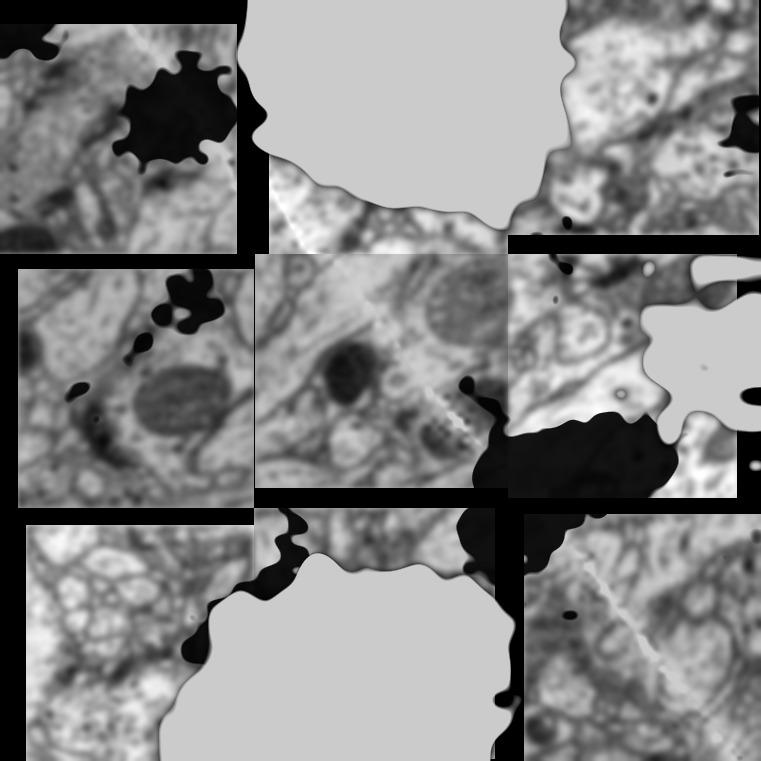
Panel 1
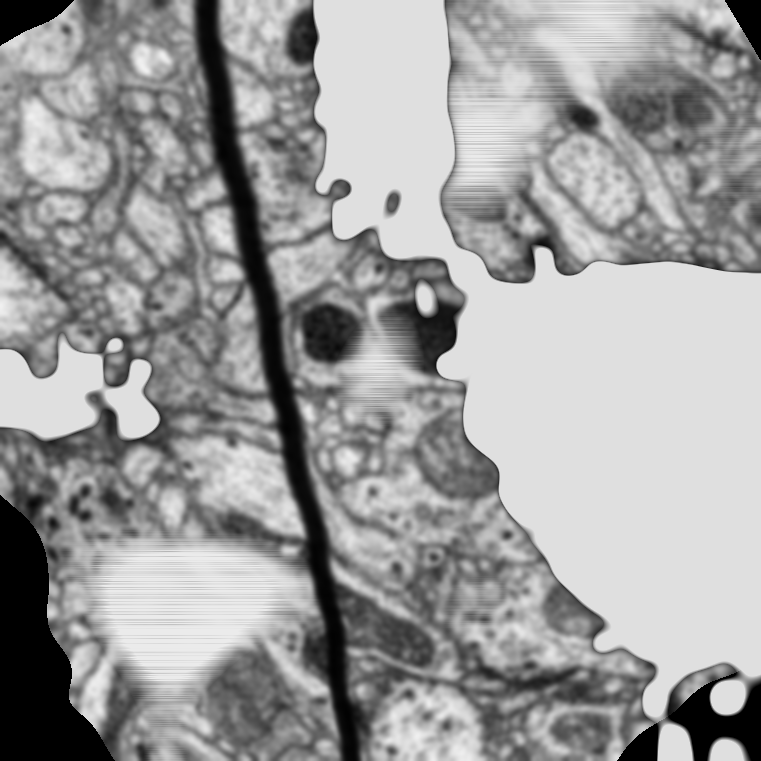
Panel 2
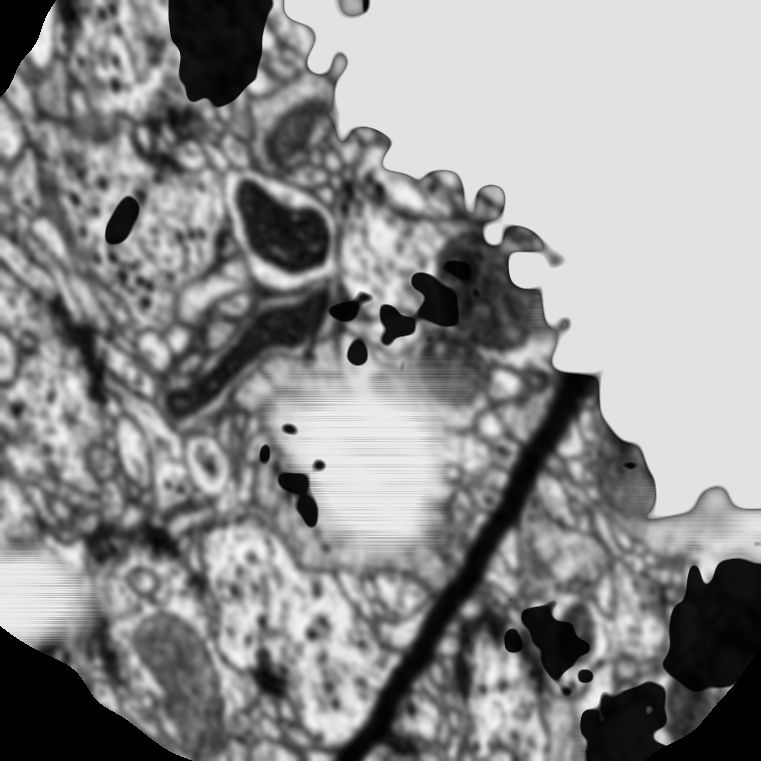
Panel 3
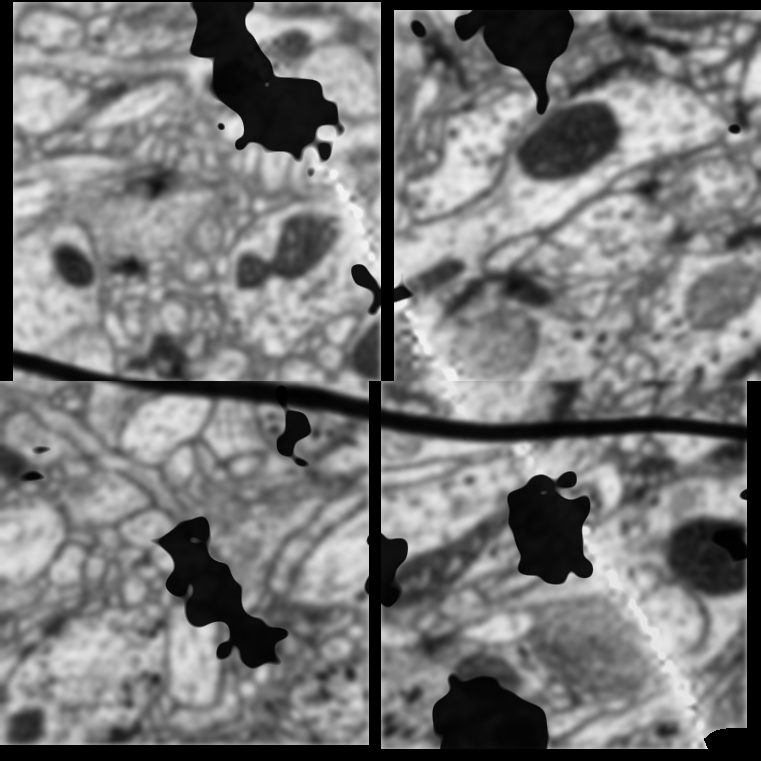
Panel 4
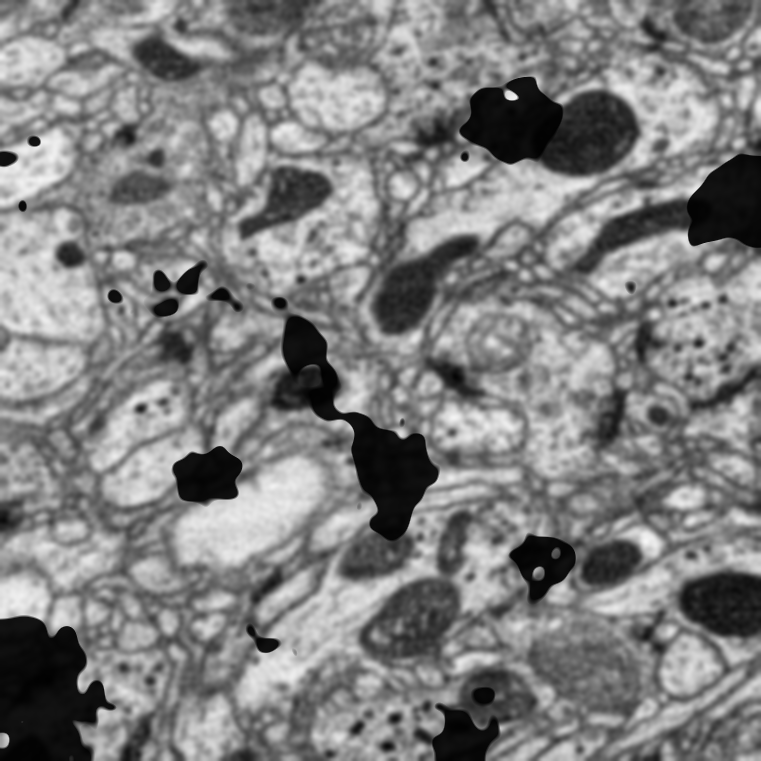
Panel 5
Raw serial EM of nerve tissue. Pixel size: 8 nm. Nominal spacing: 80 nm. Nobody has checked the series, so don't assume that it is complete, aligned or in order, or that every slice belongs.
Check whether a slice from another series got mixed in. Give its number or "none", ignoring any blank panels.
3

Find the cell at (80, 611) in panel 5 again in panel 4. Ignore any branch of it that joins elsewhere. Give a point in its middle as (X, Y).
(69, 570)

